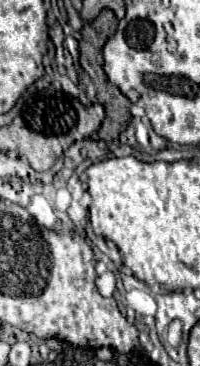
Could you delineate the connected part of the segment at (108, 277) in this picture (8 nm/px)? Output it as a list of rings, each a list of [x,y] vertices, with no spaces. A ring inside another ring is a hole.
[[[102,272],[100,276],[98,276],[98,280],[96,280],[96,284],[98,284],[98,292],[102,294],[102,296],[112,296],[114,294],[114,282],[116,282],[116,278],[114,278],[114,274],[112,272]]]

